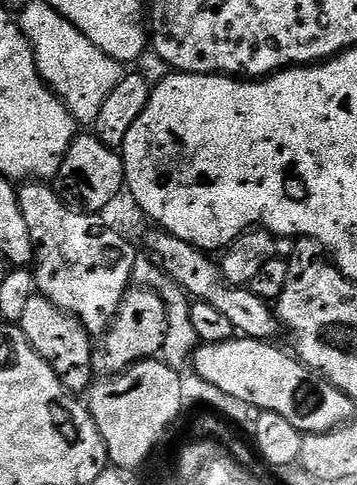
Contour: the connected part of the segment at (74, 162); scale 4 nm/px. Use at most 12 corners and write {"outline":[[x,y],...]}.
{"outline":[[79,133],[56,190],[83,212],[123,193],[122,155]]}

